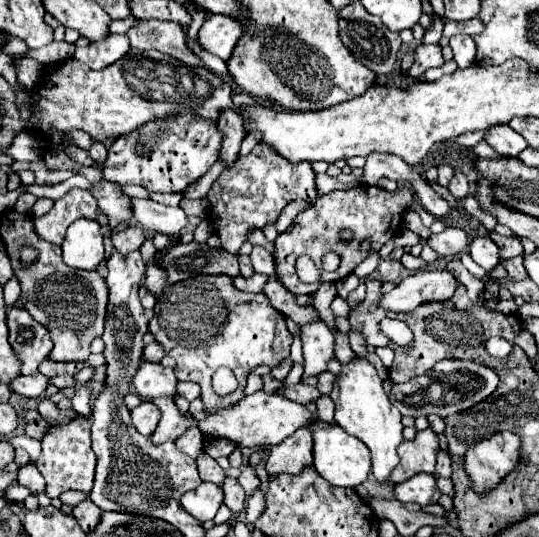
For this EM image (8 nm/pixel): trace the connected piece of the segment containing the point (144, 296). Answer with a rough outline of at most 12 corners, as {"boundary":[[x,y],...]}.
{"boundary":[[145,281],[139,285],[139,299],[145,317],[153,317],[156,298],[145,289]]}

